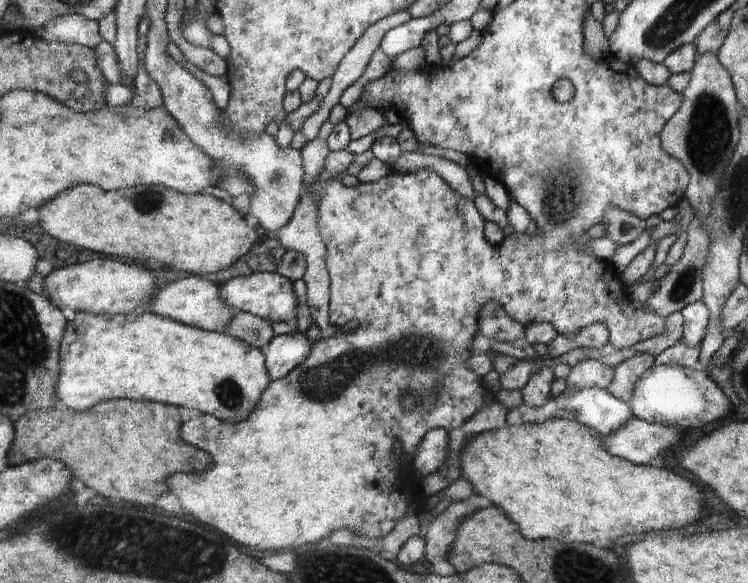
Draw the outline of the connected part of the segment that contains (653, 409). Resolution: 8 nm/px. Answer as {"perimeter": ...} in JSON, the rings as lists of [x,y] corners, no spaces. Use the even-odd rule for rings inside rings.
{"perimeter":[[[653,365],[650,367],[635,384],[633,397],[629,402],[631,411],[634,416],[639,419],[664,425],[665,427],[678,427],[680,430],[696,430],[696,428],[704,428],[706,424],[712,424],[716,420],[722,420],[724,416],[728,416],[728,412],[732,410],[726,394],[722,392],[722,388],[712,382],[710,374],[706,376],[704,371],[689,369],[678,365]]]}

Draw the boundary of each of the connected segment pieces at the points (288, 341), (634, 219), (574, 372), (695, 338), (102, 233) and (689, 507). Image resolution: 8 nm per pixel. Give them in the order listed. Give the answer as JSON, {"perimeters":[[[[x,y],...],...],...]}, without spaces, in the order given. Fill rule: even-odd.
{"perimeters":[[[[299,330],[274,335],[266,348],[269,375],[276,380],[290,374],[311,354],[314,344]]],[[[612,208],[602,224],[605,224],[606,237],[617,245],[630,244],[645,230],[645,220],[618,208]]],[[[594,359],[580,361],[570,369],[566,386],[574,391],[592,387],[607,389],[613,379],[613,370]]],[[[703,301],[688,303],[680,312],[683,316],[681,342],[688,348],[700,347],[709,323],[709,312],[706,305]]],[[[84,184],[80,188],[74,188],[72,192],[64,192],[60,200],[52,200],[52,204],[44,212],[40,211],[40,214],[40,224],[45,230],[65,243],[82,246],[100,254],[130,258],[130,262],[138,258],[154,258],[164,262],[170,270],[196,276],[226,270],[236,260],[248,254],[254,248],[256,240],[260,240],[254,228],[250,228],[248,224],[244,226],[244,218],[230,203],[226,204],[212,195],[185,195],[168,190],[165,186],[140,186],[120,192],[104,192],[102,188]]],[[[558,417],[541,424],[506,425],[503,429],[480,433],[470,440],[464,449],[461,464],[464,464],[464,476],[468,476],[474,492],[500,506],[508,518],[519,526],[523,535],[532,540],[586,542],[600,548],[610,548],[612,540],[618,536],[682,528],[702,520],[706,496],[700,488],[682,476],[676,478],[676,474],[670,470],[636,466],[624,458],[610,456],[604,450],[599,436],[601,435],[588,428],[588,425]]]]}

